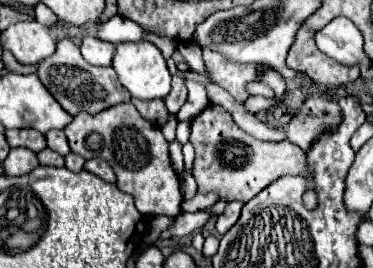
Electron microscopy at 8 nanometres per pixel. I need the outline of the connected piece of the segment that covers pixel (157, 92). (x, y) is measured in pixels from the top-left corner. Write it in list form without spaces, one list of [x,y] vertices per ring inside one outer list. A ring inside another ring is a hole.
[[[122,42],[112,68],[134,98],[164,98],[170,92],[170,72],[162,52],[152,42]]]

